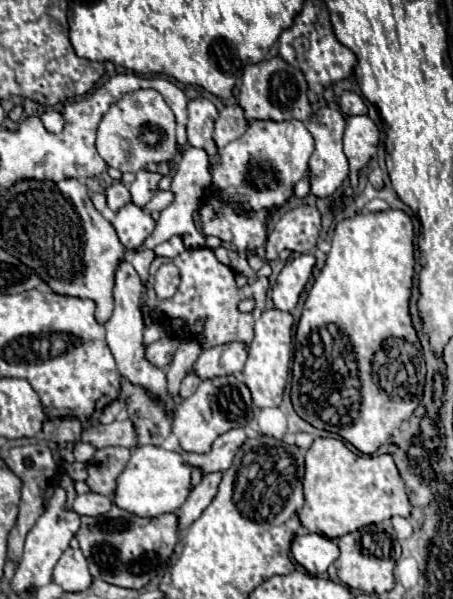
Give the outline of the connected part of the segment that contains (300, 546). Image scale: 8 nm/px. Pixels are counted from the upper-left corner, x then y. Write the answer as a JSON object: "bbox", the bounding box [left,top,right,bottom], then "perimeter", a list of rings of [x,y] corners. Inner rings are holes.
{"bbox":[291,534,339,576],"perimeter":[[[321,534],[297,536],[291,544],[293,558],[313,576],[327,574],[327,568],[339,558],[339,548],[333,540]]]}

